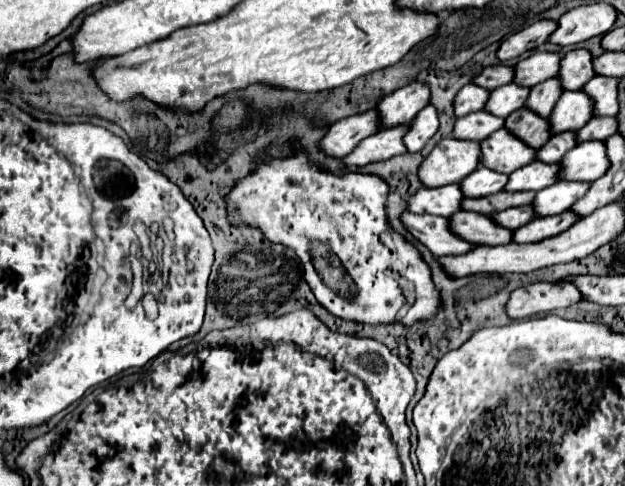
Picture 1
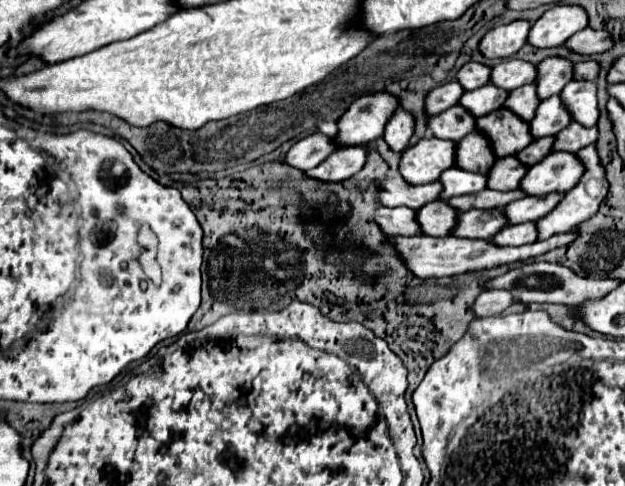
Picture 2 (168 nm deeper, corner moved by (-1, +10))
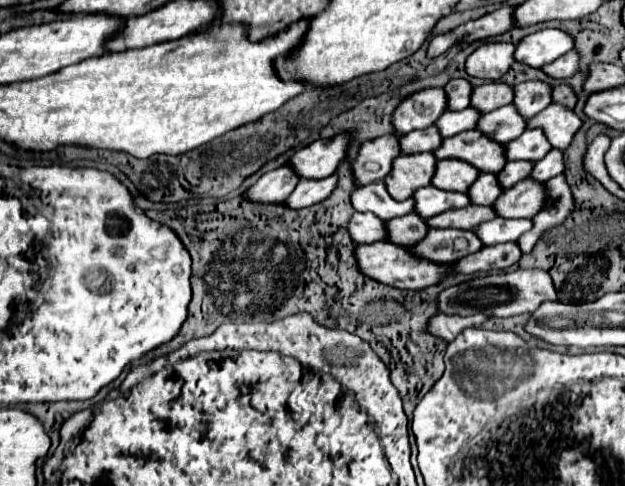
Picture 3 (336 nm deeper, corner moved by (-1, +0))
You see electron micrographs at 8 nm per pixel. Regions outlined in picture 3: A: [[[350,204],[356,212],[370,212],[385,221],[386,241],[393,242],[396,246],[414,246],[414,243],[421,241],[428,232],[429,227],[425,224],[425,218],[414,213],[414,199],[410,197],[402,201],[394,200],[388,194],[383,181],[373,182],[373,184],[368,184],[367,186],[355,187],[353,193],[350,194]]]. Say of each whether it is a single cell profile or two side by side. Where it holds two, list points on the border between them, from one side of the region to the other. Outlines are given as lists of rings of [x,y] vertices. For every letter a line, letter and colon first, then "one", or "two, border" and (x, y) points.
A: two, border (413, 211), (399, 216), (385, 221)

